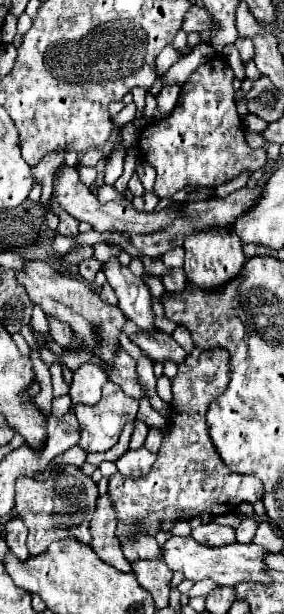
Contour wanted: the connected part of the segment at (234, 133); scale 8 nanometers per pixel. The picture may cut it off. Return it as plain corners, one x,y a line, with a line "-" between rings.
212,57
182,85
174,111
164,119
150,123
140,133
140,151
156,169
154,193
176,193
188,185
216,187
236,179
242,171
256,171
266,163
266,151
250,149
244,141
232,79
234,73
224,57

